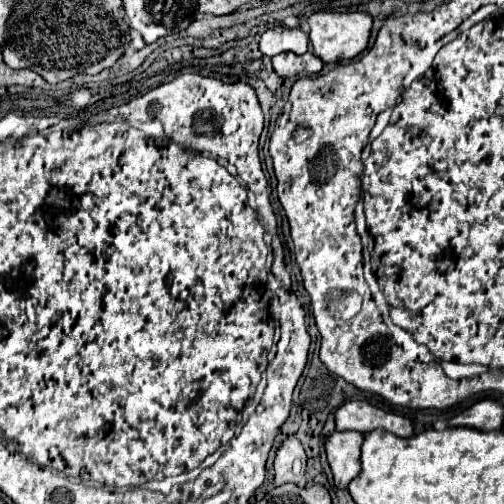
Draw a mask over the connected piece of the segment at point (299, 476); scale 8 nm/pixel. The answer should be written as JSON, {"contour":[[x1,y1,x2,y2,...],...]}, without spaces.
{"contour":[[288,436,276,450,274,458,274,476,276,484,304,484,304,470,306,470,306,452,296,436]]}

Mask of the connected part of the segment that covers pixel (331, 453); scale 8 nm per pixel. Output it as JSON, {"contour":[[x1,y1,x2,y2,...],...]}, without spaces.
{"contour":[[334,432,328,438,326,454,338,490,346,490,348,484,360,474,362,442,364,442,364,434,360,432]]}

